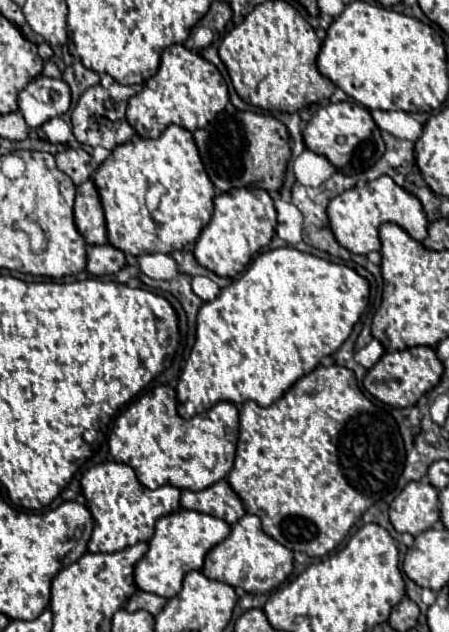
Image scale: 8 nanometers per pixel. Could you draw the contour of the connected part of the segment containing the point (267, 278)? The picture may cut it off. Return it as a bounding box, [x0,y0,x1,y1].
[177,248,369,418]

